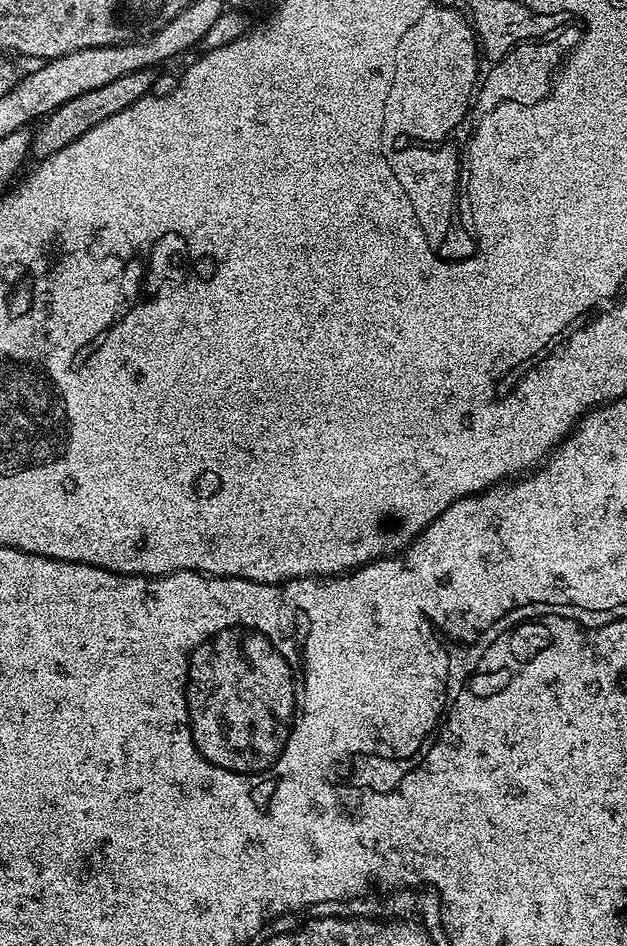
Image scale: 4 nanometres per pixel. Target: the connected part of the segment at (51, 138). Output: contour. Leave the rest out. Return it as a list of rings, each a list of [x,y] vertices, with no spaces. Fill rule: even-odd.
[[[150,68],[122,74],[122,78],[110,82],[110,86],[98,86],[98,90],[89,90],[87,94],[78,94],[78,98],[70,98],[70,102],[58,106],[39,121],[40,129],[36,128],[32,133],[31,155],[37,161],[42,161],[47,156],[58,154],[58,150],[82,138],[82,134],[98,126],[98,122],[106,122],[106,118],[118,114],[118,110],[126,110],[126,106],[134,106],[134,102],[138,102],[155,89],[152,87],[156,84],[156,74]]]

